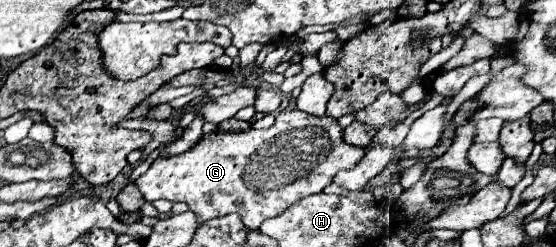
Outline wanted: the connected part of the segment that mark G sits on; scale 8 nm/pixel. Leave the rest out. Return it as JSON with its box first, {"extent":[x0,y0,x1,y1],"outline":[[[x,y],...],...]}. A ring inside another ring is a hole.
{"extent":[135,110,365,230],"outline":[[[301,110],[281,112],[275,118],[275,124],[267,130],[251,128],[247,132],[211,132],[201,136],[201,140],[189,148],[187,152],[175,156],[159,156],[153,160],[149,170],[135,180],[135,186],[143,192],[147,202],[155,202],[159,198],[167,198],[171,202],[179,200],[189,204],[191,210],[197,212],[201,220],[211,220],[225,214],[239,214],[243,224],[249,230],[257,230],[263,220],[277,216],[285,208],[289,208],[295,200],[301,200],[311,194],[323,192],[325,186],[333,182],[333,176],[339,170],[349,170],[359,162],[365,154],[365,148],[351,146],[343,140],[343,128],[335,118],[329,116],[313,116]]]}

